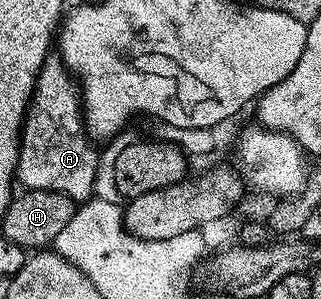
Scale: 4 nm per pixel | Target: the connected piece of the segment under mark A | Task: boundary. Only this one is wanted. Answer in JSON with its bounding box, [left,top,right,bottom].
[16,57,100,204]

